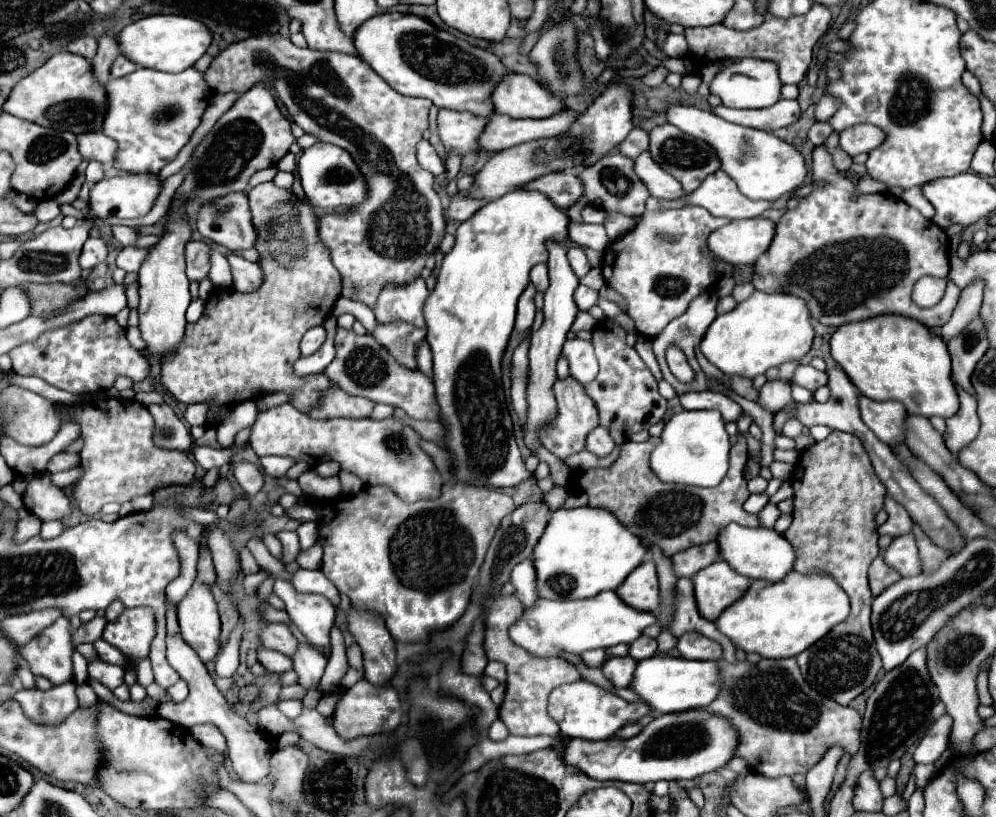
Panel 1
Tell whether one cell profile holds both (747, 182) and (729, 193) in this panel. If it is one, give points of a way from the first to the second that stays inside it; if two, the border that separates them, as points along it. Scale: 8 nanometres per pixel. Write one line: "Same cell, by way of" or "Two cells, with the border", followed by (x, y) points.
Two cells, with the border (721, 170), (736, 180), (736, 185), (740, 189), (741, 194), (746, 195), (748, 199), (752, 201), (768, 200), (773, 201), (775, 204)

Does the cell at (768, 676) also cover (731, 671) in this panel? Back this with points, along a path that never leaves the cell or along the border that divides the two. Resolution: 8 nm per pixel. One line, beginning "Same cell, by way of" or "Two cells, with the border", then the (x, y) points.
Same cell, by way of (750, 672)

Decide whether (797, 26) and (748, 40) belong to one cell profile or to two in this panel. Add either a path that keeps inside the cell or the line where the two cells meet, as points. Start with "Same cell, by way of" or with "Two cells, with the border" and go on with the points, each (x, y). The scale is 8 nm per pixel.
Same cell, by way of (772, 38)

